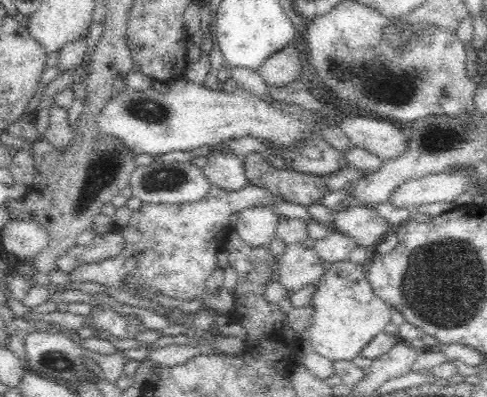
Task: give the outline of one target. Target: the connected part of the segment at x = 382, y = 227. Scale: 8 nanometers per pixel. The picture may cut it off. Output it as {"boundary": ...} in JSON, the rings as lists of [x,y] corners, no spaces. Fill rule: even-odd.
{"boundary":[[[351,206],[335,211],[333,228],[348,236],[358,248],[373,252],[388,236],[390,225],[370,207]]]}

